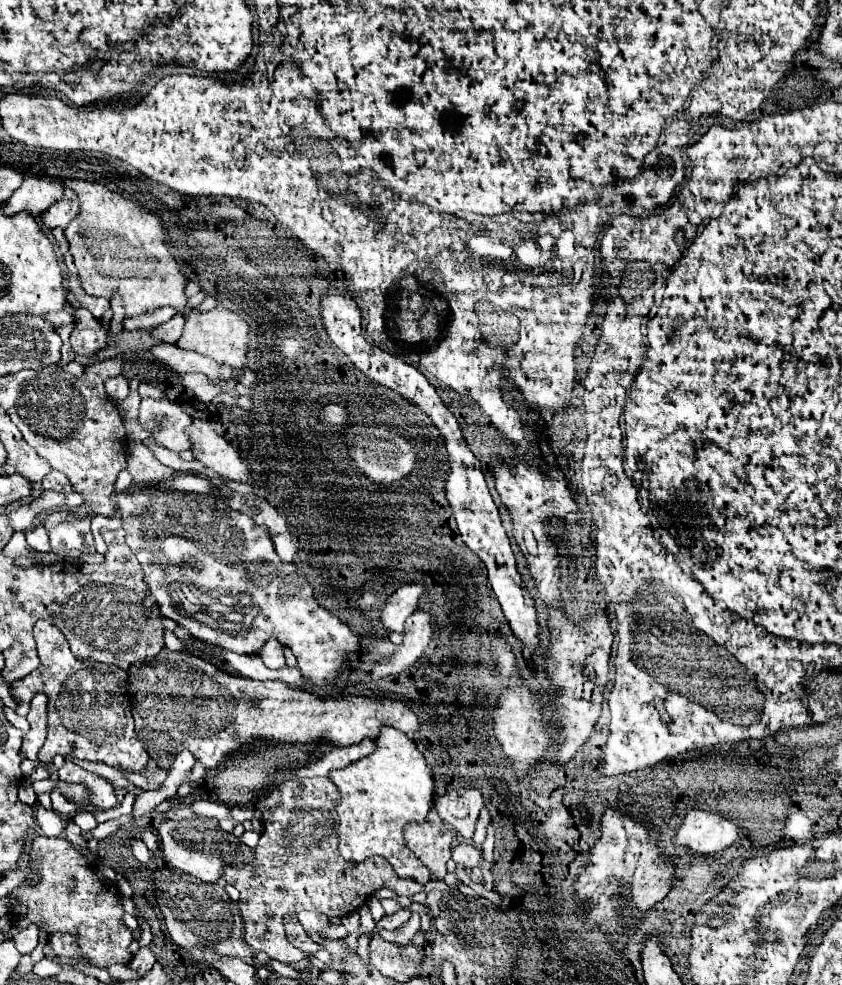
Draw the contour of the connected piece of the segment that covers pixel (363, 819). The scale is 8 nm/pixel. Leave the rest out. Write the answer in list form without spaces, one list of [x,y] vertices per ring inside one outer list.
[[[384,727],[376,739],[374,753],[354,761],[344,769],[330,773],[334,785],[340,791],[336,805],[340,817],[338,829],[338,851],[344,859],[364,861],[380,855],[388,859],[398,877],[428,883],[430,873],[420,865],[420,859],[404,845],[404,825],[410,821],[424,821],[434,801],[434,779],[428,773],[424,755],[416,749],[414,741],[406,733]]]

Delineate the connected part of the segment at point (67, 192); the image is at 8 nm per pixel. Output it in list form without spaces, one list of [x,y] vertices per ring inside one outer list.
[[[64,189],[62,199],[52,205],[52,209],[42,213],[42,225],[46,231],[52,231],[56,227],[66,227],[68,221],[72,221],[72,217],[76,217],[80,205],[78,205],[78,197],[76,193],[72,193],[72,189]]]

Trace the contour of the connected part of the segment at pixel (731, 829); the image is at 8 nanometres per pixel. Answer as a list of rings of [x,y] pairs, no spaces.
[[[688,811],[674,835],[674,845],[698,855],[718,853],[740,837],[734,821],[712,811]]]

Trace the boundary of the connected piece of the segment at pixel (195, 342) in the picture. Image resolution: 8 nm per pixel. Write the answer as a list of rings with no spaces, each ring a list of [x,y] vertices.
[[[216,307],[202,315],[196,309],[190,309],[186,313],[186,317],[188,317],[188,321],[186,321],[180,341],[176,343],[178,347],[192,349],[200,355],[216,359],[218,363],[228,363],[236,369],[244,369],[244,361],[246,361],[246,353],[248,353],[248,325],[244,323],[244,319],[240,315],[226,311],[222,307]]]

